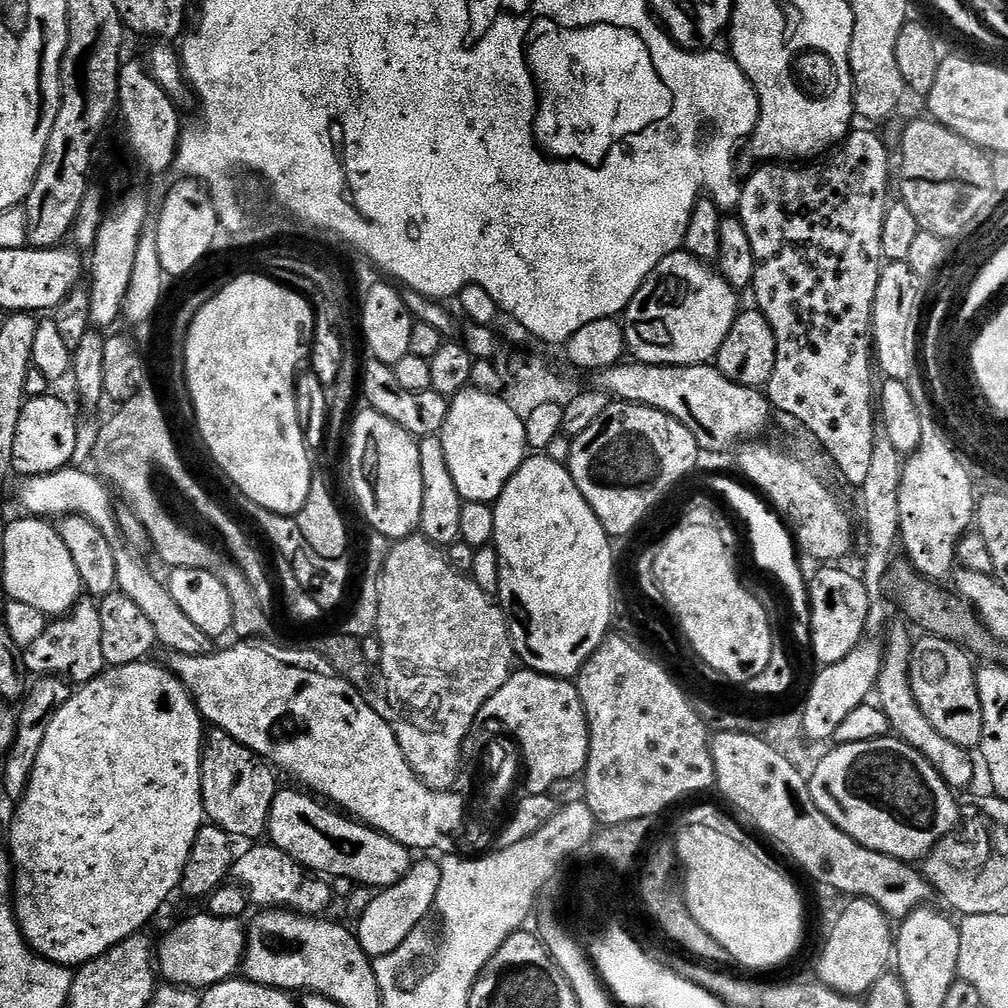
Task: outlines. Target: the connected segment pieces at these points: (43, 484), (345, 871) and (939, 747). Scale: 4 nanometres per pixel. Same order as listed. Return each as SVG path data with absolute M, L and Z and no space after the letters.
M69 466L54 474L46 474L45 476L29 476L23 481L24 484L20 488L20 504L25 508L27 515L32 518L63 518L65 516L81 516L90 522L94 522L94 526L98 526L98 530L102 530L102 534L106 534L106 538L112 544L114 550L114 562L116 563L116 587L122 594L126 594L126 598L131 598L137 606L139 606L146 614L146 618L154 626L154 634L156 635L156 643L161 649L169 652L177 652L178 654L210 654L214 650L213 637L206 634L206 630L202 630L178 607L178 602L174 602L174 598L170 594L167 583L163 579L160 580L135 556L133 549L127 540L120 534L120 529L116 522L117 505L112 504L113 493L110 491L109 485L105 483L99 475L91 476L88 472L83 472L77 466Z
M281 787L270 806L266 836L275 848L290 854L294 862L306 866L311 872L318 872L325 878L345 876L352 880L353 885L373 890L393 888L406 875L408 868L414 863L413 853L406 846L394 842L389 836L383 836L376 829L369 828L367 824L362 824L355 818L349 818L343 811L321 802L315 795L300 792Z
M892 622L886 628L888 644L886 643L882 670L878 674L878 682L874 689L875 695L877 697L880 695L878 706L886 714L891 731L899 739L905 740L911 748L922 753L938 770L938 774L947 782L949 788L968 790L974 773L973 753L962 746L954 746L954 742L950 742L950 738L942 738L942 734L938 734L938 730L934 730L934 726L930 726L926 714L922 714L922 710L914 698L914 690L910 690L910 658L912 657L914 636L908 633L909 625L904 624Z

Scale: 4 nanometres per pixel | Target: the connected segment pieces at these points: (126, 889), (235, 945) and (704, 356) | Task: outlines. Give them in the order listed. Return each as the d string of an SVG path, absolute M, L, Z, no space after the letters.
M152 662L127 664L117 668L105 667L103 674L71 693L69 700L52 714L42 741L42 750L38 750L38 758L34 758L34 770L28 779L28 789L15 805L16 813L8 828L6 848L14 869L16 925L33 952L55 964L85 964L106 954L126 938L143 933L147 929L144 927L155 918L156 911L171 898L172 891L175 893L179 889L190 850L194 846L194 838L206 823L200 765L200 760L204 757L206 721L181 680L159 663L148 663Z
M211 914L192 916L184 920L164 941L158 944L158 972L167 983L179 984L181 988L207 990L224 980L231 980L241 971L244 951L248 945L248 934L240 920L218 918Z
M686 251L671 252L654 269L648 279L634 294L627 306L624 325L624 342L629 353L632 352L641 364L707 364L715 361L722 342L730 334L737 316L742 311L741 298L737 290L724 280L715 267L699 260Z

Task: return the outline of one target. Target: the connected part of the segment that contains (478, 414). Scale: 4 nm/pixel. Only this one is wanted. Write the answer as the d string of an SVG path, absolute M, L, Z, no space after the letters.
M471 386L451 397L439 438L446 450L454 486L458 486L460 499L465 502L495 505L506 482L510 482L530 452L524 420L514 412L509 401L503 395Z

